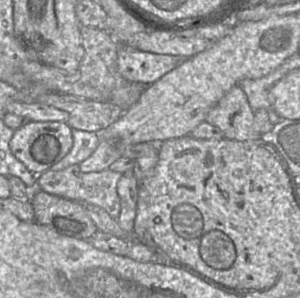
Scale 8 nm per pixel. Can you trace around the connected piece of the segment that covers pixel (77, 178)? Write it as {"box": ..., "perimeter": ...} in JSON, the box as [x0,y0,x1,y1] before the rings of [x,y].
{"box":[36,164,121,219],"perimeter":[[[74,164],[60,171],[47,170],[37,175],[36,189],[70,201],[98,206],[105,210],[112,218],[118,219],[120,214],[120,198],[117,192],[117,184],[121,176],[121,173],[110,169],[83,173],[79,169],[79,164]]]}

